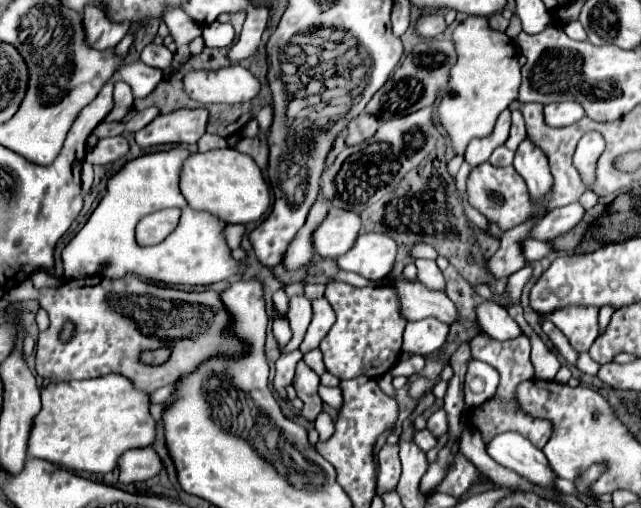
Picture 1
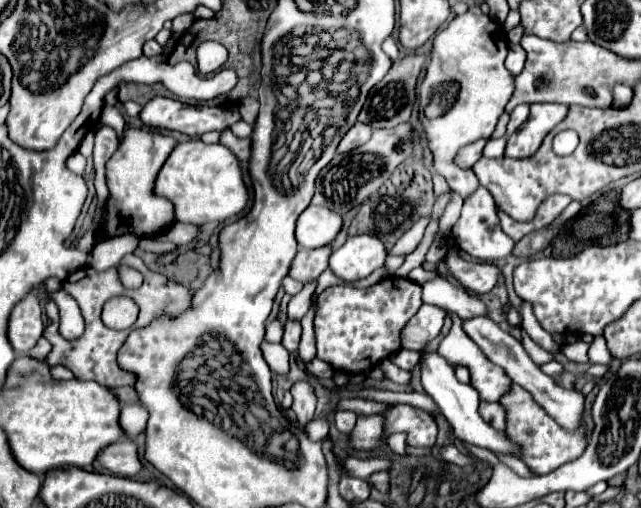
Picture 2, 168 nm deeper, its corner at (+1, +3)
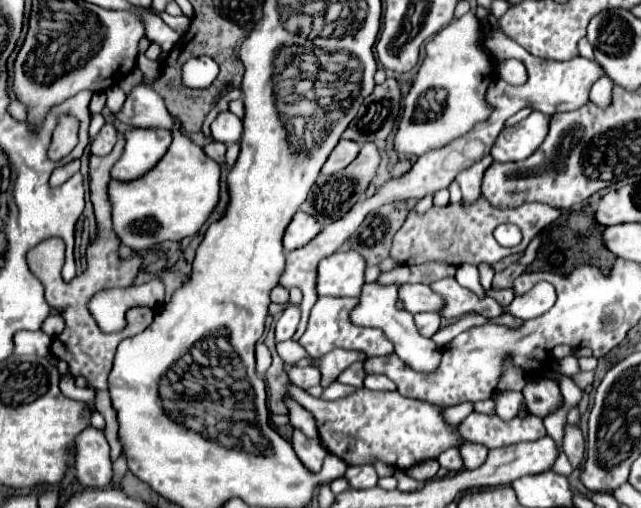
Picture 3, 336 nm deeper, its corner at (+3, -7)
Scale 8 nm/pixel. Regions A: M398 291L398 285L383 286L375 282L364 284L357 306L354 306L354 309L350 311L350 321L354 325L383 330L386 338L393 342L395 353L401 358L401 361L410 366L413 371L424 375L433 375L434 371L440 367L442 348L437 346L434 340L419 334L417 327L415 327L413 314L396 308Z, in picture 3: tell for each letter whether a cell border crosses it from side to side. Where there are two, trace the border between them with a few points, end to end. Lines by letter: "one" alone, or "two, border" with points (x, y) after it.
A: one

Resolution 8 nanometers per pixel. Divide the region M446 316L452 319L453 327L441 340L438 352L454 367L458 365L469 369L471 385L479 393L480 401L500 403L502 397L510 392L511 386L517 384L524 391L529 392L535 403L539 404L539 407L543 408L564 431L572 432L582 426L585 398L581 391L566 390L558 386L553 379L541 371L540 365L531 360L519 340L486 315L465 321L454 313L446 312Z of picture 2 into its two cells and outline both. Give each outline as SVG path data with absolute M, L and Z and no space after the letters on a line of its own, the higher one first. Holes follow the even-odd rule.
M446 312L446 316L452 319L453 327L443 340L441 340L438 349L439 354L444 356L447 362L451 363L454 367L458 365L469 369L471 385L473 385L473 388L476 388L477 393L479 393L480 401L500 403L502 397L506 395L507 392L510 392L511 386L514 384L512 378L509 377L503 368L487 359L487 356L483 354L481 348L478 348L475 341L467 336L467 333L465 333L462 327L462 319L450 312Z
M486 315L477 316L463 321L463 330L471 340L475 341L478 348L481 348L483 354L492 363L497 364L507 372L513 383L523 388L524 391L531 394L533 400L539 407L548 414L564 431L572 432L579 429L583 423L584 412L584 396L581 391L571 389L566 390L558 386L556 382L549 376L545 375L540 369L540 365L535 364L530 356L525 352L521 342L516 340L509 332L502 329L494 321L486 317Z

